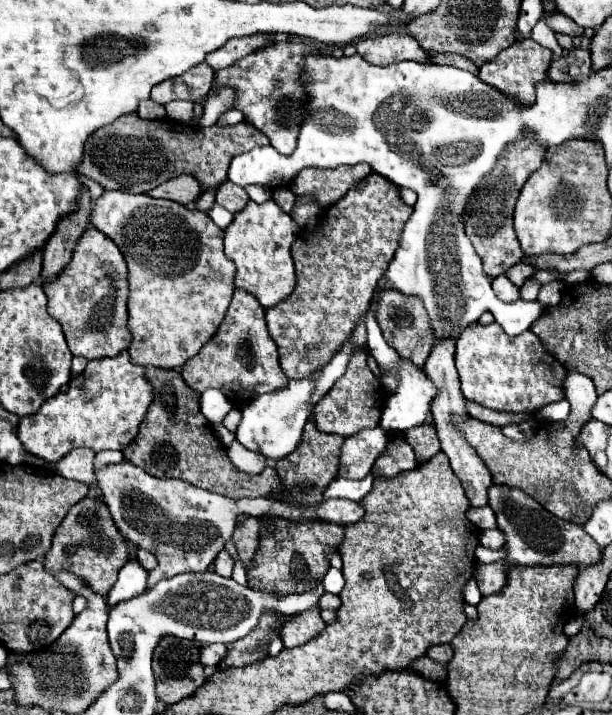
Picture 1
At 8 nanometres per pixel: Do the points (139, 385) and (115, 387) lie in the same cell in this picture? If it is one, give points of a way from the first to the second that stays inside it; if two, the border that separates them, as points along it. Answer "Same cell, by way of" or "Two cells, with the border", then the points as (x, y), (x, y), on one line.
Same cell, by way of (127, 386)

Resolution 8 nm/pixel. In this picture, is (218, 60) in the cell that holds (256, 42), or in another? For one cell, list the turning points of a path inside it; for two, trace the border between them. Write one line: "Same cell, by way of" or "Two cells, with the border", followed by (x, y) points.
Same cell, by way of (226, 57)

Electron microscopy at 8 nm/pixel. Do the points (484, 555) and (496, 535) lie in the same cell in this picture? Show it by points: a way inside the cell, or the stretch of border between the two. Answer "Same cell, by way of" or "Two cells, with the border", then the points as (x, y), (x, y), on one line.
Two cells, with the border (479, 544), (482, 544), (484, 547), (488, 547), (488, 549), (497, 549), (505, 546)

